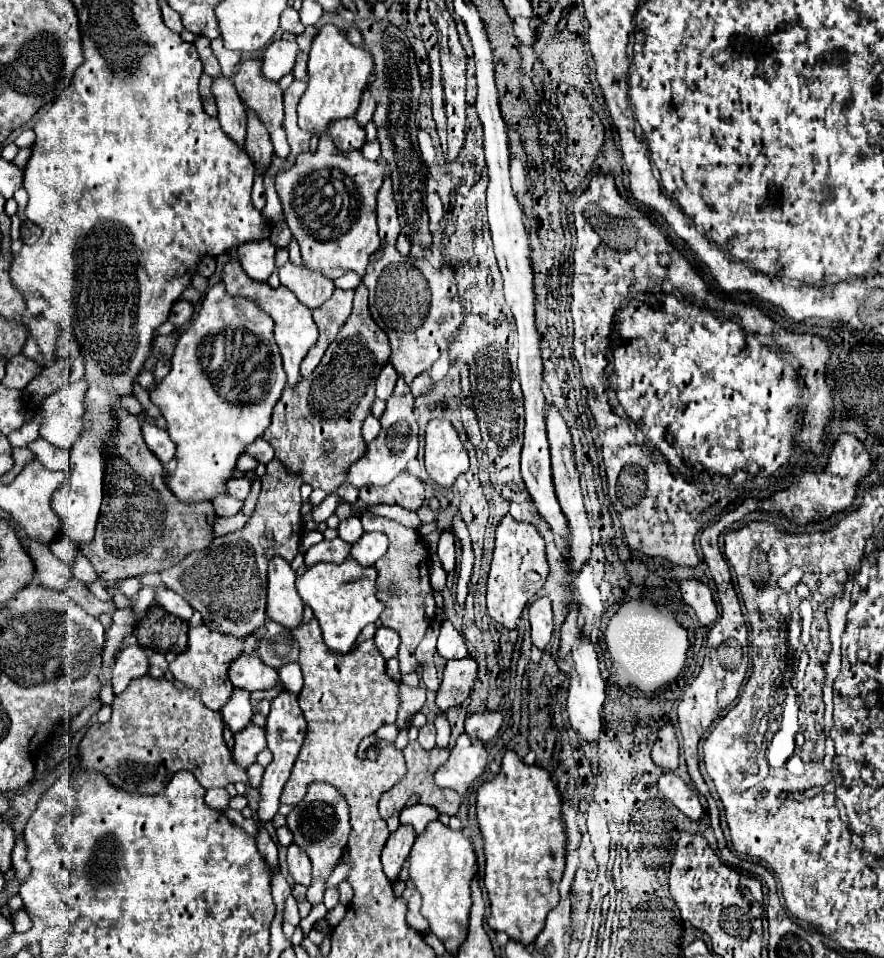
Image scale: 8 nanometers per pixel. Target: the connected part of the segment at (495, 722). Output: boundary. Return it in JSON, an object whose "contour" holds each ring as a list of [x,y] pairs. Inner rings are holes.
{"contour":[[[481,712],[481,714],[471,714],[465,720],[465,732],[469,736],[477,736],[477,740],[481,742],[489,742],[497,730],[503,724],[503,716],[499,712]]]}

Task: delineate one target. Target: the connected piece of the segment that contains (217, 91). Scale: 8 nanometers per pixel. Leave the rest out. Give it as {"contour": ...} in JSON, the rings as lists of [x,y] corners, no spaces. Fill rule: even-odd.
{"contour":[[[223,74],[213,80],[213,96],[219,108],[219,122],[221,128],[227,132],[231,140],[237,144],[245,144],[245,126],[247,126],[247,114],[245,106],[235,90],[235,84],[231,78],[225,78]]]}

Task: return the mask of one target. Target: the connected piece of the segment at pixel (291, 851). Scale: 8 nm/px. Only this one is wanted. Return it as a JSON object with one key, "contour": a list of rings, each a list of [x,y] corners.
{"contour":[[[291,844],[287,848],[287,866],[289,874],[295,878],[297,884],[309,886],[311,884],[311,860],[297,848],[297,844]]]}

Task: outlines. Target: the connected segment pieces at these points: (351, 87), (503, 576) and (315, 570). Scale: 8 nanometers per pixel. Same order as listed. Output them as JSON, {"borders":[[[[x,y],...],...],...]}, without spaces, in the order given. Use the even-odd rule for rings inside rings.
{"borders":[[[[323,26],[315,36],[309,52],[309,82],[297,108],[299,128],[319,136],[325,134],[329,122],[355,116],[371,70],[373,60],[369,58],[369,52],[355,48],[335,26]]],[[[509,514],[497,526],[495,552],[487,580],[487,610],[495,622],[513,630],[525,604],[541,590],[549,566],[545,560],[545,542],[533,524],[517,522]]],[[[345,560],[343,564],[321,562],[307,568],[303,576],[297,578],[297,590],[303,602],[313,610],[327,648],[347,654],[361,630],[379,620],[385,604],[375,598],[375,578],[375,568],[361,568],[355,560]]]]}

